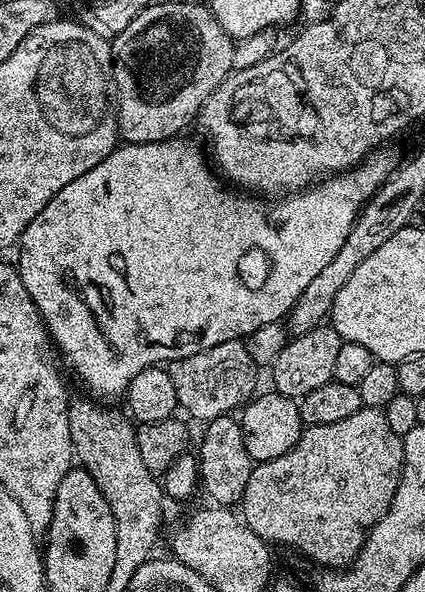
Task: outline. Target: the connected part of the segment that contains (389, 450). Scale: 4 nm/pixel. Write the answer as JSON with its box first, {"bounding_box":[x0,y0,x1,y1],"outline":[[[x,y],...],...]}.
{"bounding_box":[241,406,402,568],"outline":[[[364,406],[353,412],[353,416],[337,420],[337,424],[306,427],[297,444],[293,444],[285,456],[254,463],[249,484],[245,484],[241,517],[264,542],[276,547],[288,546],[304,554],[309,561],[323,566],[319,568],[342,568],[358,556],[369,531],[379,523],[381,516],[385,516],[385,512],[389,512],[402,471],[402,437],[389,428],[380,407]]]}

